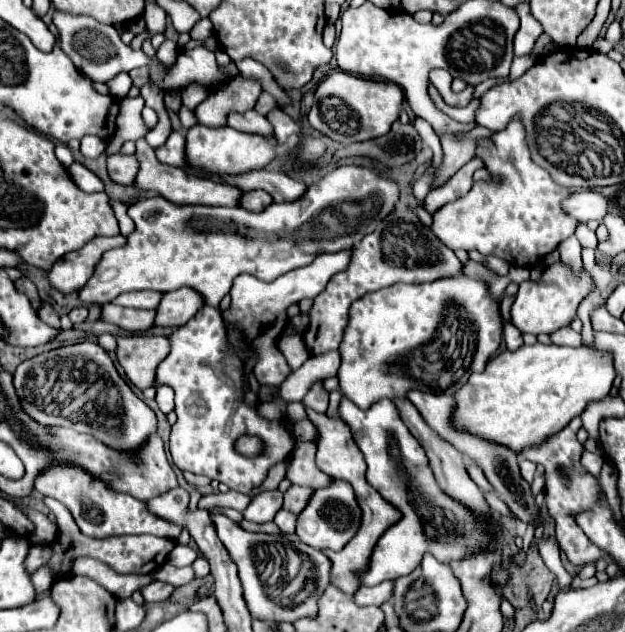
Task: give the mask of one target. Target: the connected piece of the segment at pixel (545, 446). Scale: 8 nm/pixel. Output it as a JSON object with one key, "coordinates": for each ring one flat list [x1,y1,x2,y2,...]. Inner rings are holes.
{"coordinates":[[572,419,570,425,566,425,562,431,558,431,556,435,552,435,550,439,546,439,540,445,534,445,530,449,524,449,520,453,520,457,530,459,534,463,544,465,546,469,546,507,548,507,548,515,554,521,554,529,556,529,556,539,560,549,568,555,568,559,574,565,586,565,586,563,594,563,598,559,608,557,602,549,598,549,592,541,588,541,588,537,584,535,584,531,576,525,574,521,574,513,580,513,588,507,592,507,598,501,598,479,592,477,582,465,580,465,580,455,582,455,582,445,576,439,578,429,582,427,582,419],[576,561,586,561,586,563,576,563]]}

